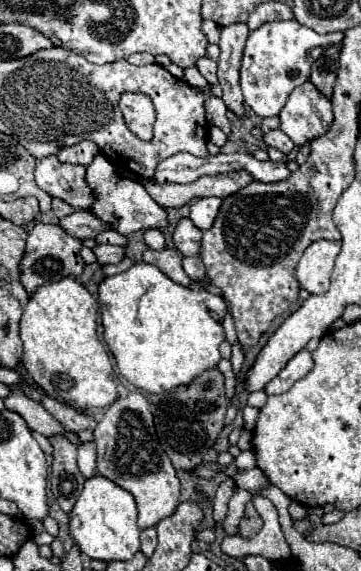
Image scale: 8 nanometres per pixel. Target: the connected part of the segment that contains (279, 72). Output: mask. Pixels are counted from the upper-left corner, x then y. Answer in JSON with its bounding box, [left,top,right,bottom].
[241,19,343,117]

